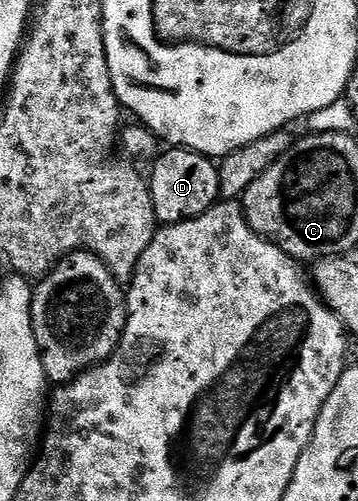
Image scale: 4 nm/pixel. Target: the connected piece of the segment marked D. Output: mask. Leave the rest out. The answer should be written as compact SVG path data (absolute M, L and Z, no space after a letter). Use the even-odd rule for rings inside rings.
M168 148L165 151L151 163L152 174L148 178L157 223L185 222L197 218L221 201L220 168L213 159L183 148Z

